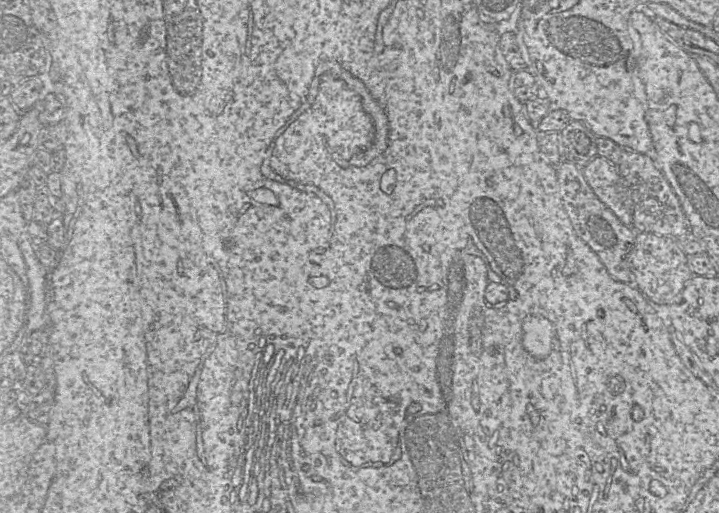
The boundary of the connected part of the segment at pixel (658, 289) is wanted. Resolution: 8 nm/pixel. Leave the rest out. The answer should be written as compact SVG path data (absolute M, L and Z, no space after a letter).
M635 232L632 272L634 286L650 302L658 305L669 305L693 276L687 265L687 256L678 246L676 239L649 232Z

